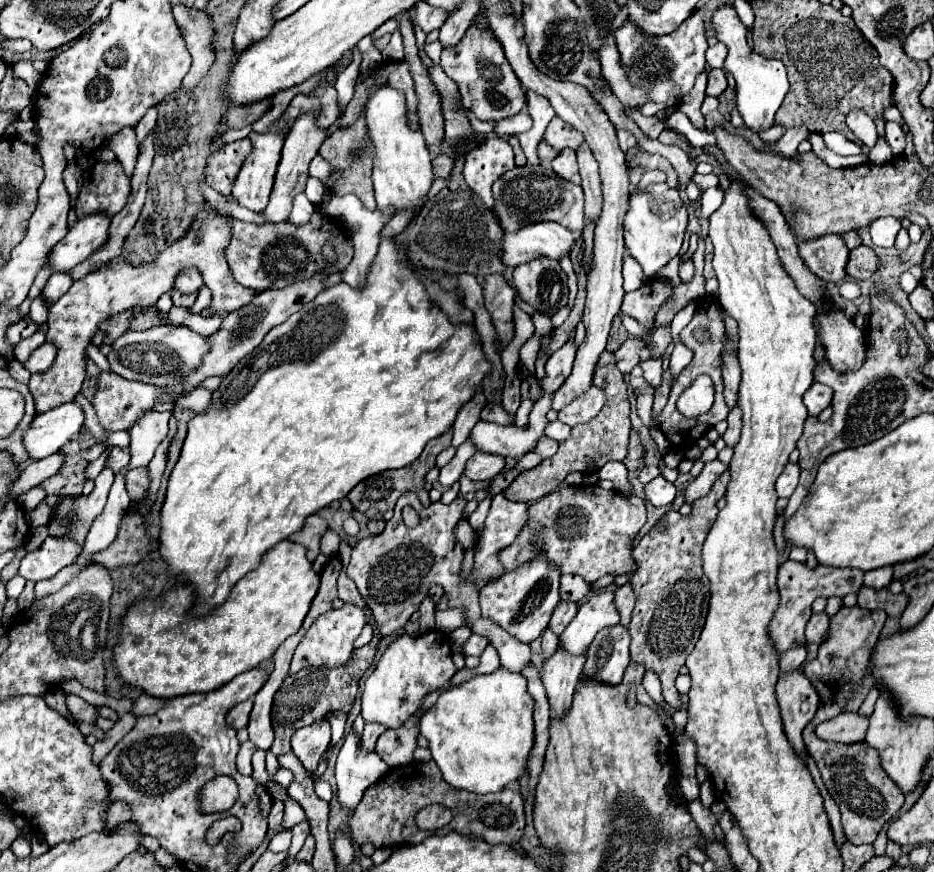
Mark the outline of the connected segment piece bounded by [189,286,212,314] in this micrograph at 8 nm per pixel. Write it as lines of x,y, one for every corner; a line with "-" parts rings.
203,286
198,292
195,303
190,307
190,312
193,314
200,314
203,309
210,305
211,297
211,291
206,286

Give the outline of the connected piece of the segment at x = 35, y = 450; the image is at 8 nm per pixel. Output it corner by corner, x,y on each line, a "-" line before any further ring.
68,402
34,416
30,430
24,434
24,444
32,460
56,454
84,426
84,410
78,402

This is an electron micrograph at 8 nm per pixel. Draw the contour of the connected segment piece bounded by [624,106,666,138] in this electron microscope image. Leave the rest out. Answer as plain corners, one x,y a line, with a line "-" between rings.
624,106
624,110
626,110
626,114
636,122
637,126
640,126
640,128
644,130
644,134
648,134
650,138
656,138
656,136
664,130
664,126
666,126
664,120
658,120
656,116
643,116
637,109
631,109
628,108
628,106

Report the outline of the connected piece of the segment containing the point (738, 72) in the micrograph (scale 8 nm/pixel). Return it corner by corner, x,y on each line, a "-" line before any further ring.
722,6
716,10
712,18
716,36
720,42
728,46
728,56
724,62
724,70
734,76
736,80
736,108
744,120
744,126
750,128
752,132
760,134
764,130
770,130
774,126
774,114
778,112
786,92
788,92
788,78
786,78
786,68
780,60
768,60
754,50
750,50
746,42
746,26
740,22
732,6

